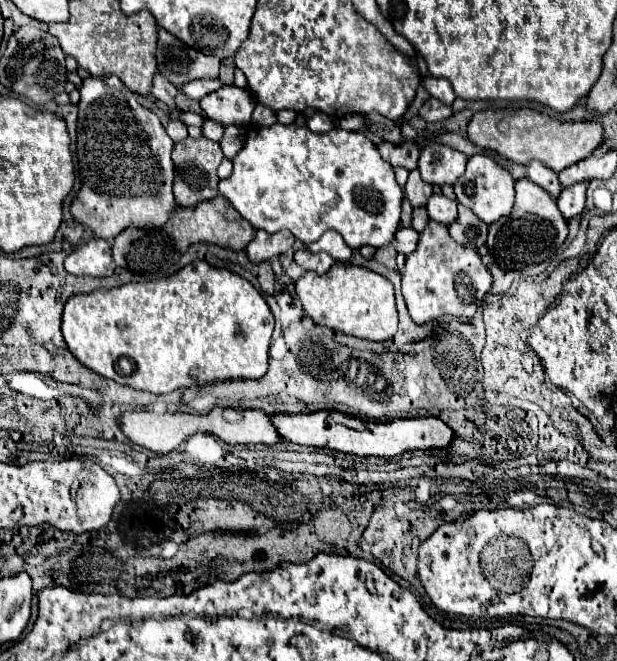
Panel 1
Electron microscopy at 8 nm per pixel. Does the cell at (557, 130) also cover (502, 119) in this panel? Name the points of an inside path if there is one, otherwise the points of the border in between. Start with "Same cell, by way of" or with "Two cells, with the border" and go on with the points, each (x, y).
Same cell, by way of (527, 136)

